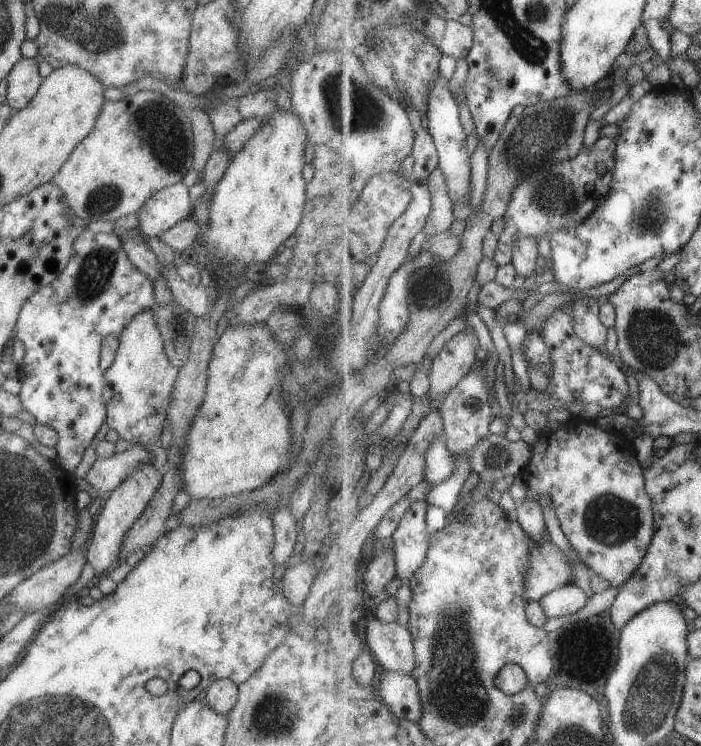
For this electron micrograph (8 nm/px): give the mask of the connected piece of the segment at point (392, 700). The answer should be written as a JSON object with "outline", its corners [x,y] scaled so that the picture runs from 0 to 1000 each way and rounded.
{"outline":[[[541,897],[544,936],[568,965],[596,968],[602,958],[602,938],[596,914],[582,903],[558,897]]]}

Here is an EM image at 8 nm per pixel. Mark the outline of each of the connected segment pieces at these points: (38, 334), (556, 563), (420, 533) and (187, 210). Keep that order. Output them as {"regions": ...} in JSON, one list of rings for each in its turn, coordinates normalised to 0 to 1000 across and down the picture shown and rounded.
{"regions":[[[[111,310],[96,357],[73,381],[56,386],[30,410],[19,445],[34,464],[34,476],[24,495],[30,512],[29,534],[33,548],[47,558],[50,567],[76,572],[83,582],[80,597],[81,625],[104,637],[104,630],[151,559],[144,534],[146,496],[141,493],[144,454],[155,446],[170,449],[178,433],[198,417],[218,413],[217,375],[195,362],[178,340],[173,322],[160,311],[133,312]]],[[[756,721],[756,764],[750,782],[750,798],[757,806],[770,806],[795,787],[817,782],[806,743],[785,725],[767,731]]],[[[606,669],[589,672],[575,690],[561,721],[565,743],[566,772],[583,780],[605,757],[613,733],[613,714],[609,710],[612,674]]],[[[258,244],[233,251],[194,282],[195,308],[211,318],[225,318],[252,296],[272,290],[274,269]]]]}

